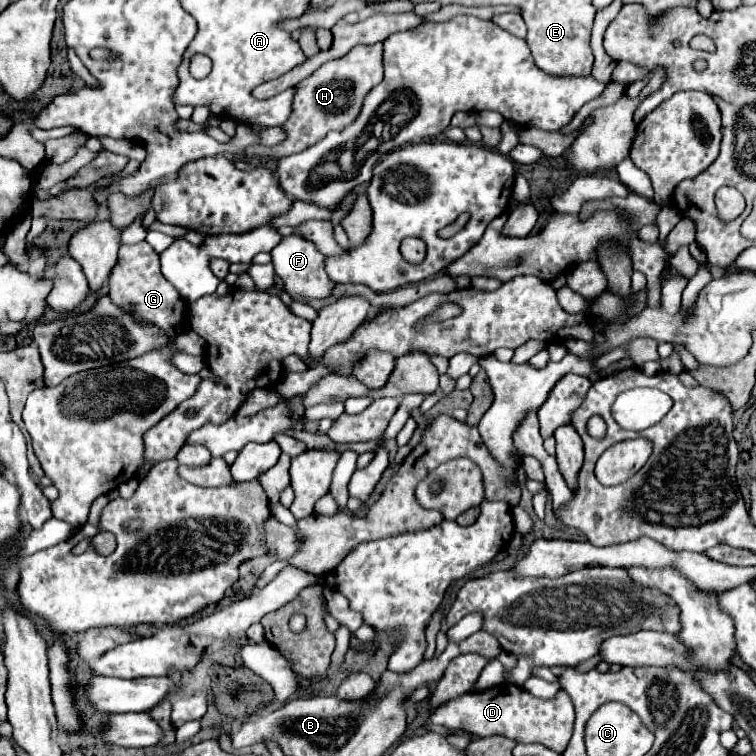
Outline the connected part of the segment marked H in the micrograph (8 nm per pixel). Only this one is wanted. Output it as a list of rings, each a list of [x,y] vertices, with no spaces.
[[[382,42],[372,46],[354,46],[348,54],[344,54],[338,60],[330,60],[322,64],[312,76],[302,80],[298,84],[296,96],[294,96],[294,110],[290,118],[286,120],[284,128],[288,132],[286,142],[272,146],[272,148],[248,148],[246,156],[274,156],[276,159],[296,154],[306,150],[308,146],[320,142],[330,130],[344,130],[346,124],[354,122],[358,116],[358,110],[362,108],[362,98],[368,94],[370,88],[380,84],[384,78],[382,68]]]

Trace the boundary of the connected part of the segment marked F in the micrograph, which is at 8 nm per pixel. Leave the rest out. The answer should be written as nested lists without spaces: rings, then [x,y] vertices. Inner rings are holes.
[[[298,234],[284,236],[282,242],[272,250],[272,264],[274,264],[276,274],[284,280],[286,292],[290,294],[290,298],[294,302],[302,302],[302,304],[308,304],[310,300],[324,300],[324,298],[332,296],[336,282],[332,282],[328,278],[328,274],[324,270],[324,260],[326,260],[326,256],[316,248],[316,244]]]

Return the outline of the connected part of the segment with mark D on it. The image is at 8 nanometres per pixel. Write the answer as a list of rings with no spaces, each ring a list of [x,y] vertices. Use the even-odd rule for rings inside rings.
[[[500,684],[482,692],[464,694],[462,698],[450,700],[438,710],[430,714],[430,722],[444,726],[450,732],[468,732],[478,738],[488,736],[504,736],[522,744],[538,742],[554,752],[564,752],[566,744],[572,736],[574,726],[574,704],[566,690],[558,690],[552,700],[542,700],[532,696],[520,686],[514,684]]]

